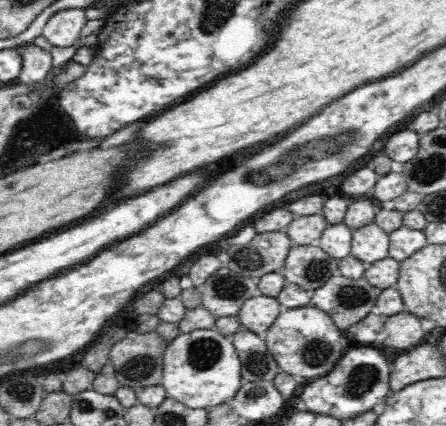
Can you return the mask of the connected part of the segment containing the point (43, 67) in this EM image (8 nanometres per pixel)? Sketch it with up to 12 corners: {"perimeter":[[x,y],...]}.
{"perimeter":[[35,44],[19,46],[24,55],[17,83],[42,83],[52,69],[51,53]]}

